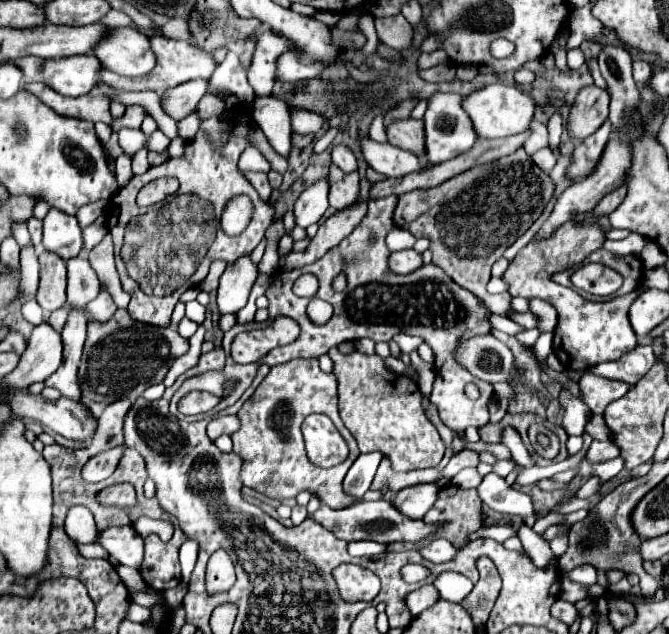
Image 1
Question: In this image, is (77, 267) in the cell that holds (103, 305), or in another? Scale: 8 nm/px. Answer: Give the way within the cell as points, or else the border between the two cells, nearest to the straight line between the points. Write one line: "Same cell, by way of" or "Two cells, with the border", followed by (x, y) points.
Two cells, with the border (86, 312), (88, 304), (92, 300), (94, 300), (94, 298), (96, 298), (97, 293), (99, 293), (100, 286), (102, 284)

